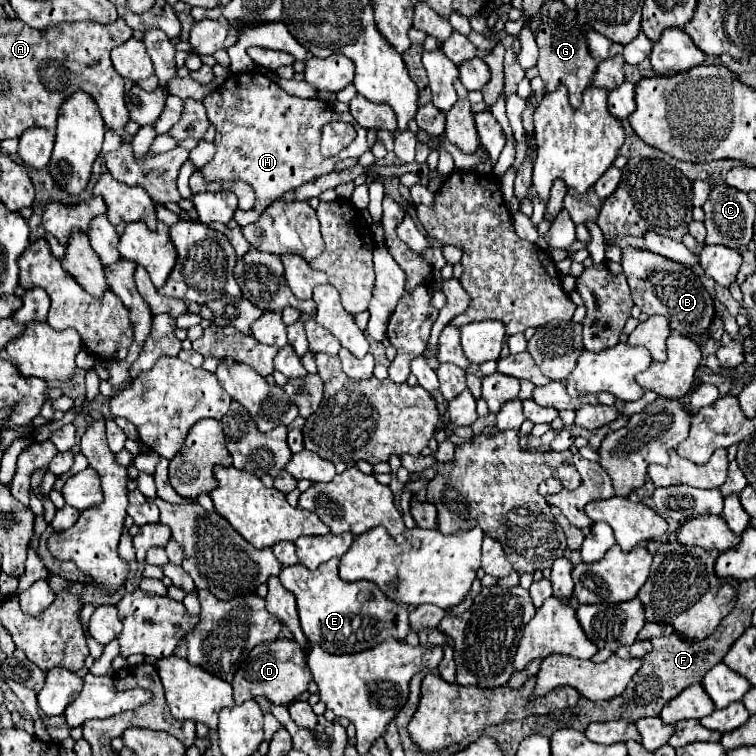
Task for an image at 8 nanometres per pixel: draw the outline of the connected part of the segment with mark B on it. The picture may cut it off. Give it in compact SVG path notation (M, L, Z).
M632 246L622 250L620 264L626 274L628 286L632 290L632 300L646 316L654 316L654 314L666 316L670 328L680 332L682 336L698 334L710 326L716 314L714 300L712 294L702 284L702 278L690 266L672 262L666 256L658 256L650 250L640 250Z

